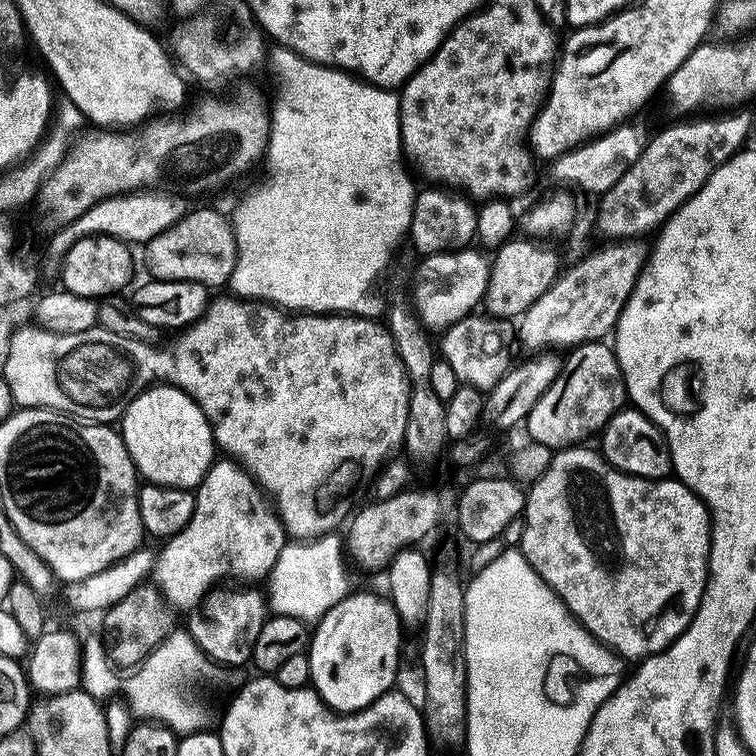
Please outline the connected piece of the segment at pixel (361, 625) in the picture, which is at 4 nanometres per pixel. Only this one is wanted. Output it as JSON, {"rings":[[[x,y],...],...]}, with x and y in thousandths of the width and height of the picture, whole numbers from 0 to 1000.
{"rings":[[[476,783],[472,788],[468,788],[468,786],[458,787],[454,794],[442,800],[440,804],[425,817],[411,837],[410,851],[405,858],[407,880],[410,881],[410,905],[415,914],[423,919],[425,926],[446,944],[472,942],[484,934],[489,934],[489,929],[495,929],[507,915],[520,914],[521,906],[525,903],[525,889],[532,884],[532,877],[529,877],[529,836],[532,837],[532,827],[524,811],[524,804],[519,800],[517,792],[509,791],[507,787],[504,788],[505,790],[496,788],[492,783]]]}

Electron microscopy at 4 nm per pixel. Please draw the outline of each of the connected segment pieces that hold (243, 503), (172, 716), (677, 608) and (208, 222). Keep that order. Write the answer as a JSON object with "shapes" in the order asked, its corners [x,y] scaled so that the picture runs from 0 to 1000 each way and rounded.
{"shapes":[[[[287,607],[270,628],[263,646],[258,647],[258,653],[259,668],[251,690],[235,706],[216,716],[217,726],[205,731],[198,758],[198,767],[206,782],[229,806],[254,804],[265,792],[266,798],[290,774],[286,771],[299,766],[302,761],[312,767],[348,769],[378,718],[378,705],[370,684],[357,671],[351,652],[339,636],[311,608]]],[[[229,833],[171,893],[176,894],[165,902],[161,921],[173,946],[187,954],[214,958],[234,971],[262,968],[274,959],[270,956],[275,952],[275,942],[265,927],[265,909],[286,888],[287,880],[275,872],[253,835]]],[[[758,590],[737,597],[725,620],[697,647],[690,679],[693,700],[688,704],[685,728],[696,738],[696,743],[706,749],[709,758],[741,787],[741,795],[772,827],[782,841],[795,847],[816,868],[845,876],[888,854],[910,832],[910,824],[915,821],[923,807],[923,796],[931,784],[931,771],[937,769],[937,729],[942,721],[939,679],[930,661],[918,655],[902,636],[893,632],[856,635],[848,630],[835,630],[811,619],[792,597],[782,598],[772,591],[778,590]]],[[[280,275],[245,279],[237,294],[214,304],[189,324],[190,349],[202,370],[239,370],[271,376],[276,384],[291,384],[307,369],[312,351],[312,303],[308,292]]]]}

